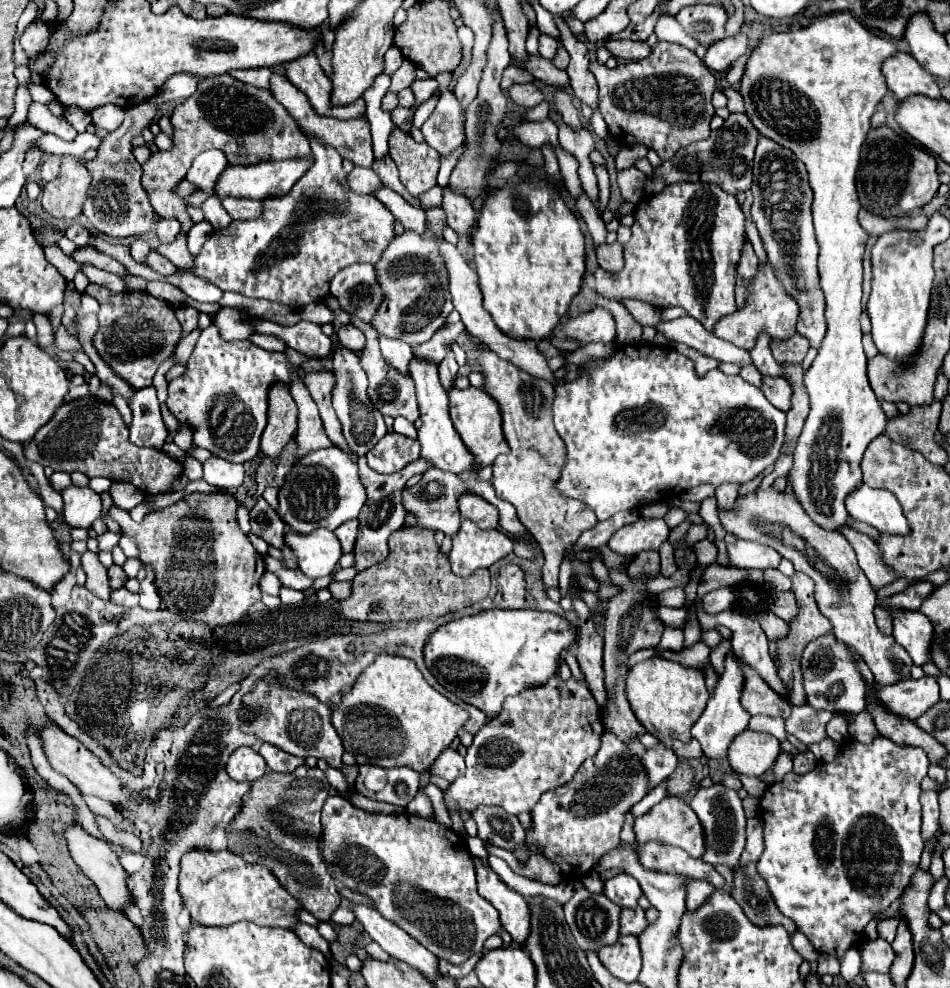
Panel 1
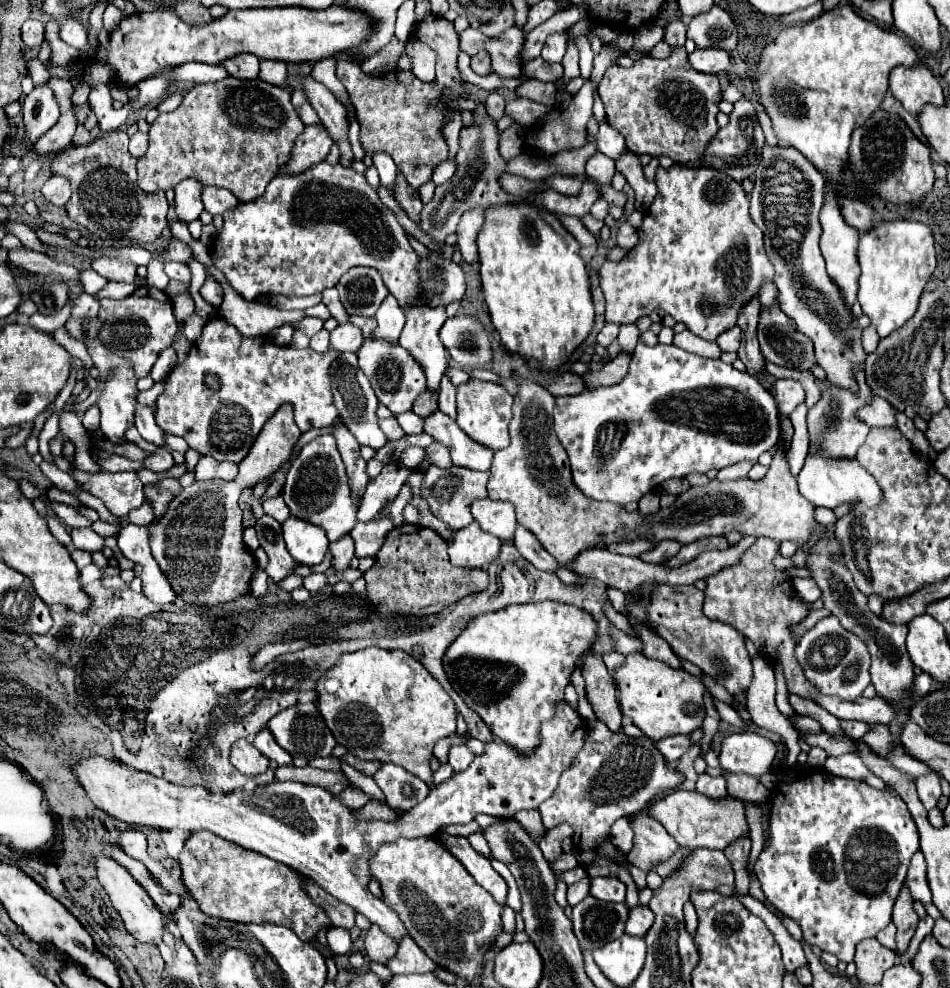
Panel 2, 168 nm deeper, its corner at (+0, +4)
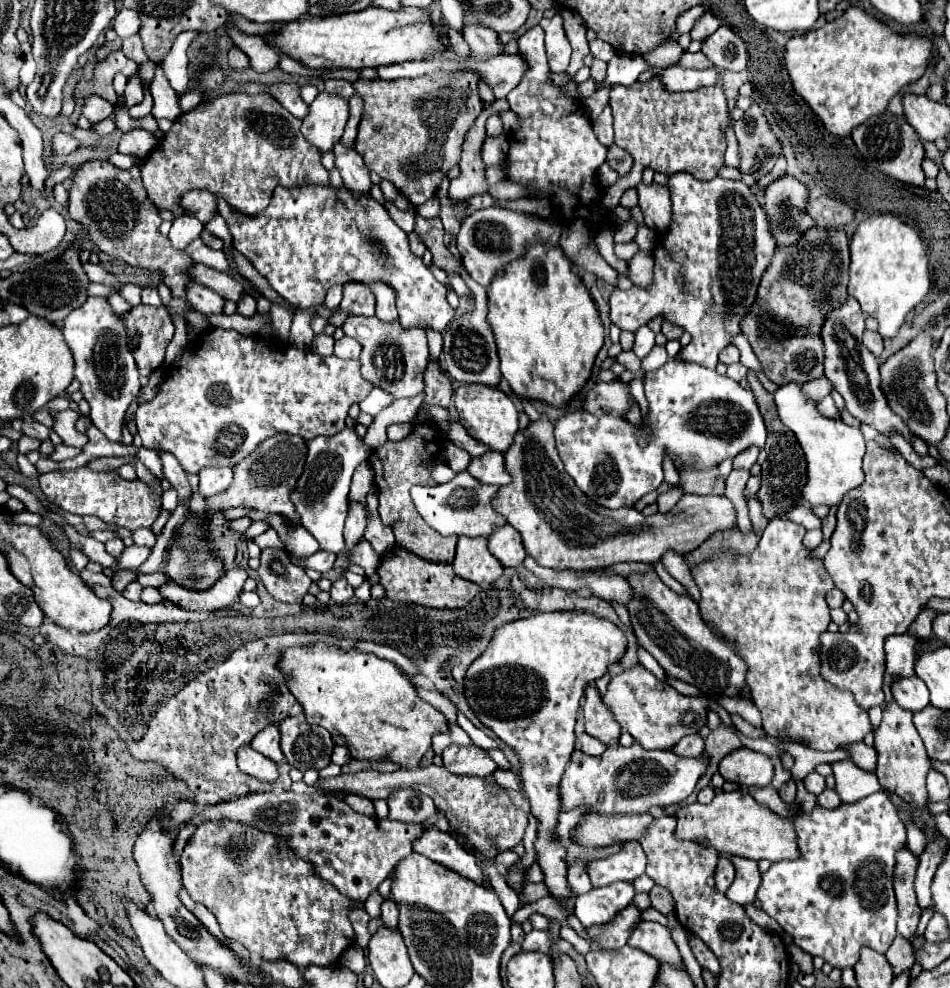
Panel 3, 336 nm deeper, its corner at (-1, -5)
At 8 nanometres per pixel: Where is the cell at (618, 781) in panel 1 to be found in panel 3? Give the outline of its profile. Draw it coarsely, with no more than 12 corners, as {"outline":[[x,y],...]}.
{"outline":[[641,745],[571,755],[563,811],[683,803],[707,761]]}

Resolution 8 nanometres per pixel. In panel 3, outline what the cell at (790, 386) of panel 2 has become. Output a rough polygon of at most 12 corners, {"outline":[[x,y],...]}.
{"outline":[[825,377],[803,385],[803,395],[819,403],[833,387]]}

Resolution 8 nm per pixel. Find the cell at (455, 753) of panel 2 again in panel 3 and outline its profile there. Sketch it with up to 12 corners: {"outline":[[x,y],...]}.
{"outline":[[449,747],[443,765],[455,775],[487,777],[495,761],[479,747]]}

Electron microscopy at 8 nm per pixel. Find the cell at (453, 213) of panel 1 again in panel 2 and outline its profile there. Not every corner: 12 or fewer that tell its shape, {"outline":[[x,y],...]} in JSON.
{"outline":[[466,212],[458,224],[458,250],[464,262],[478,266],[476,234],[484,214]]}

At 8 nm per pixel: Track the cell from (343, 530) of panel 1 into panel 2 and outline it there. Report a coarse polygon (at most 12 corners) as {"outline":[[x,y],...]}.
{"outline":[[350,536],[330,544],[332,566],[336,576],[328,577],[334,585],[354,556],[354,542]]}

